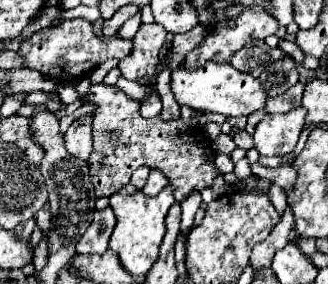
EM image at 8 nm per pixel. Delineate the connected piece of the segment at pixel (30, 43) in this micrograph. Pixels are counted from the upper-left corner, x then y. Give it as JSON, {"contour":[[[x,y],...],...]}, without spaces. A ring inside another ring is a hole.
{"contour":[[[77,18],[77,20],[65,20],[61,24],[43,28],[41,32],[29,36],[23,40],[19,56],[25,60],[25,64],[49,78],[55,80],[73,80],[93,68],[97,68],[99,64],[103,64],[105,60],[111,58],[125,58],[131,52],[131,40],[123,40],[119,34],[113,36],[97,36],[93,30],[93,24],[85,18]]]}

